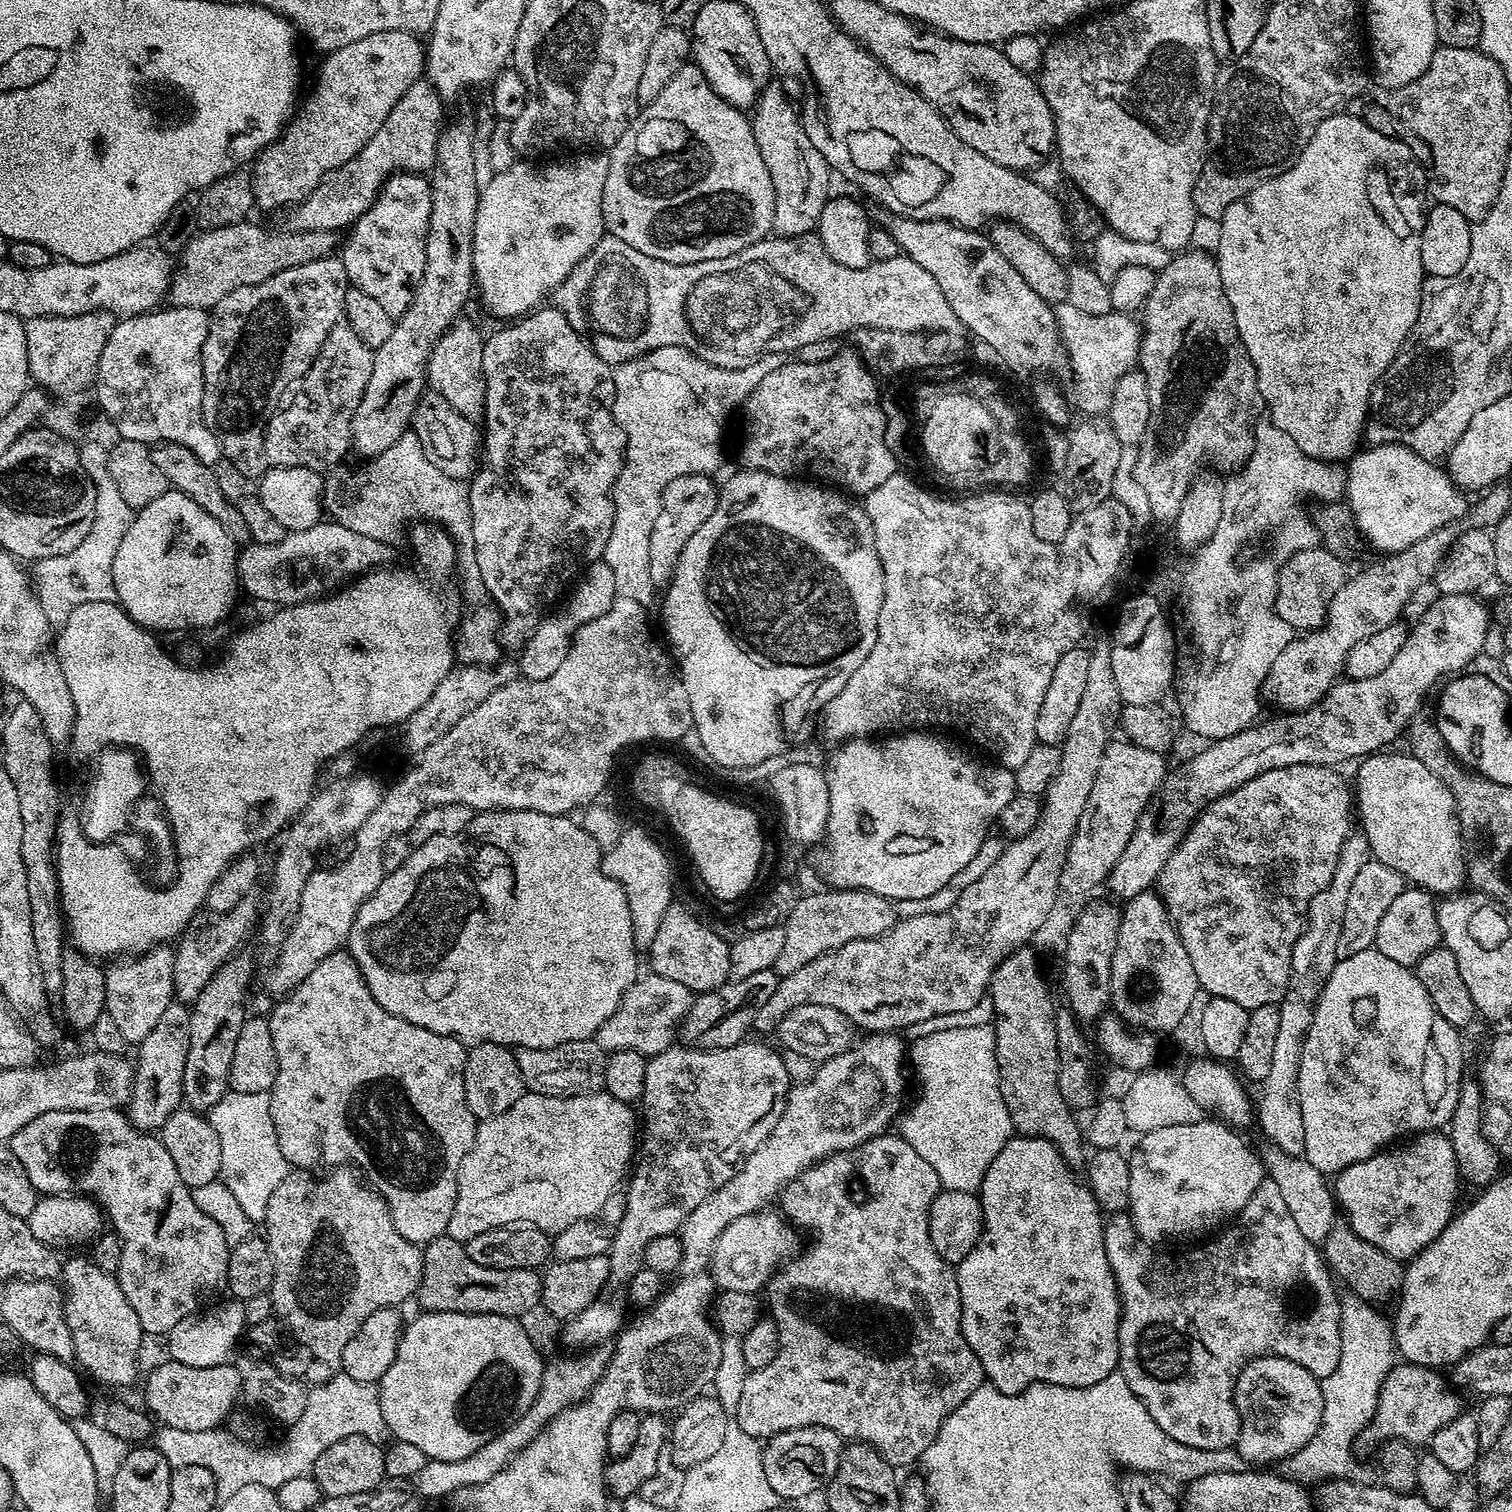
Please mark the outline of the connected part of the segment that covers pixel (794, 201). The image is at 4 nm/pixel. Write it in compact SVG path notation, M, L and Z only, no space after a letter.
M770 82L761 90L750 119L754 142L758 142L762 162L766 162L774 186L772 232L777 237L794 237L817 231L822 206L830 199L830 169L826 158L814 148L808 137L808 128L800 125L800 116L788 101L782 85Z

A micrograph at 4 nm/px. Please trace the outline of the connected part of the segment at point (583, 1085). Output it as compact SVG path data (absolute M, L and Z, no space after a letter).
M592 1038L559 1044L553 1048L516 1048L518 1070L529 1092L543 1096L578 1096L582 1092L599 1092L604 1087L608 1054Z

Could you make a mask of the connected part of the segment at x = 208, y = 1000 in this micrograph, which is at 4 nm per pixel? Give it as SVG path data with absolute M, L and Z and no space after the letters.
M240 950L214 973L191 1005L183 1103L194 1112L211 1113L213 1106L230 1091L230 1064L234 1062L234 1046L246 1018L244 995L248 992L251 978L252 956Z

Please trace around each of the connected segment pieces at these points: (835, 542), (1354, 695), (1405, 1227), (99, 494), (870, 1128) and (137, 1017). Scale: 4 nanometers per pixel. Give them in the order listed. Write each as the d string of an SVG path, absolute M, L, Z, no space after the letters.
M743 471L734 473L725 484L722 484L722 487L719 489L720 501L716 504L714 514L710 514L710 518L706 518L706 522L702 522L702 527L694 533L694 538L690 538L690 542L686 542L686 550L682 550L682 554L678 558L678 566L674 570L674 578L669 582L666 591L663 593L663 596L665 595L664 632L668 635L666 644L670 649L671 655L674 657L674 664L680 673L680 679L684 681L686 686L686 698L690 698L692 727L696 728L702 740L705 757L709 761L712 759L714 763L721 764L724 770L754 766L756 763L765 762L766 758L782 754L790 747L804 744L812 736L812 719L815 716L817 719L823 713L825 706L840 693L842 686L846 686L846 682L850 682L850 674L854 674L854 670L858 670L858 666L862 666L862 662L866 662L866 654L870 654L870 650L874 650L874 642L878 638L878 614L882 610L882 598L884 597L884 575L882 574L882 566L880 565L878 550L874 542L872 523L870 518L864 513L863 507L857 501L856 504L852 501L855 499L849 498L847 495L841 494L831 487L821 486L816 482L797 482L795 479L786 476L775 476L769 472Z
M1437 595L1435 599L1436 601L1421 614L1420 621L1416 625L1414 623L1411 625L1402 650L1398 650L1398 654L1392 659L1390 666L1382 670L1382 674L1361 680L1341 679L1333 684L1327 696L1322 697L1313 708L1308 708L1305 712L1280 714L1277 720L1268 720L1265 724L1257 722L1250 728L1243 728L1238 734L1213 740L1204 746L1208 748L1202 749L1172 781L1169 779L1145 809L1132 836L1126 842L1118 862L1112 865L1106 888L1109 888L1120 902L1127 902L1130 898L1149 891L1159 881L1167 860L1183 842L1184 836L1191 830L1192 824L1199 819L1201 812L1209 803L1238 790L1251 779L1280 767L1303 764L1340 766L1338 764L1344 764L1347 760L1355 761L1357 758L1379 753L1391 745L1388 744L1391 740L1396 740L1399 736L1401 739L1402 733L1412 723L1412 715L1425 703L1424 695L1436 683L1439 685L1445 678L1463 673L1467 669L1464 667L1483 650L1484 643L1488 640L1490 614L1489 611L1487 614L1483 606L1476 601L1475 595Z
M1420 1134L1404 1143L1396 1146L1401 1148L1381 1151L1342 1169L1335 1177L1336 1184L1334 1182L1335 1203L1341 1213L1344 1211L1348 1215L1347 1226L1390 1259L1401 1262L1411 1260L1426 1246L1430 1246L1430 1242L1437 1240L1442 1230L1446 1230L1454 1215L1452 1207L1456 1204L1456 1182L1458 1183L1455 1152L1447 1135Z
M88 440L84 445L79 445L78 451L86 474L96 487L94 522L86 538L78 542L78 546L74 546L70 554L38 560L34 564L34 591L53 630L63 628L66 618L70 618L74 610L84 608L86 602L106 602L111 605L116 600L114 554L118 554L118 546L122 546L122 538L126 538L126 530L130 530L130 522L134 515L134 509L126 506L126 501L122 499L122 493L110 474L108 448L96 440Z
M878 1032L865 1035L864 1041L853 1043L848 1051L823 1061L820 1068L805 1084L800 1084L791 1089L788 1101L784 1103L782 1118L770 1130L770 1134L745 1159L742 1167L737 1171L726 1186L714 1190L693 1212L685 1218L678 1235L683 1246L680 1272L691 1274L703 1272L709 1267L710 1253L716 1245L716 1240L730 1226L732 1222L743 1216L759 1213L768 1203L775 1201L784 1188L794 1179L801 1176L807 1168L814 1167L819 1160L825 1160L836 1152L845 1152L850 1148L856 1148L859 1144L865 1144L873 1136L879 1136L885 1131L888 1123L897 1119L901 1111L900 1099L904 1096L904 1064L906 1068L906 1044L899 1040L899 1035L891 1032Z
M157 946L135 958L120 958L104 974L106 1014L120 1027L125 1045L139 1046L158 1026L166 1006L174 1002L172 979L176 953L171 947Z

